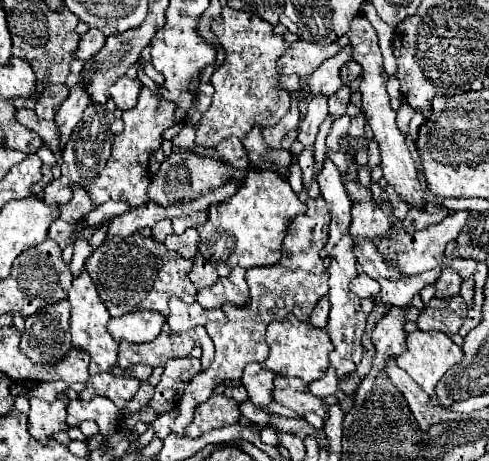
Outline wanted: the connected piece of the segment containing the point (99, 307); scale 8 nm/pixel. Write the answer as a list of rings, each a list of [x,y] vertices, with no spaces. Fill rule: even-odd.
[[[81,271],[81,275],[73,279],[73,285],[69,289],[69,303],[71,303],[71,335],[73,335],[71,343],[75,349],[89,353],[91,357],[88,366],[89,375],[111,371],[111,367],[117,363],[119,345],[113,341],[113,337],[107,331],[107,323],[111,317],[105,311],[105,305],[101,303],[97,289],[89,279],[89,275],[85,275],[85,271]]]

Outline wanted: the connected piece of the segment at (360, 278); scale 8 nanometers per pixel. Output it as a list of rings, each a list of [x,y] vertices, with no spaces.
[[[365,273],[357,275],[351,283],[349,283],[349,289],[359,297],[359,299],[365,299],[365,297],[373,297],[379,293],[379,283],[371,277],[367,277]]]

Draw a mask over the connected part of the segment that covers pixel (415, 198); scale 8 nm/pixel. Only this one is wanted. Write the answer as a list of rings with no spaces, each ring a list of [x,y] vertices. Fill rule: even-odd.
[[[357,15],[357,19],[353,19],[353,27],[349,31],[349,41],[351,41],[351,47],[353,47],[353,61],[357,61],[363,67],[359,91],[363,95],[363,111],[367,113],[371,129],[375,133],[375,141],[379,143],[381,163],[383,163],[383,177],[395,189],[399,199],[405,201],[411,209],[413,207],[425,207],[425,191],[423,191],[421,181],[419,181],[417,163],[413,161],[411,151],[407,149],[405,137],[397,131],[395,111],[391,109],[389,95],[385,91],[387,73],[383,69],[383,57],[381,57],[381,51],[379,51],[379,45],[377,45],[377,33],[375,33],[373,25],[363,15]]]

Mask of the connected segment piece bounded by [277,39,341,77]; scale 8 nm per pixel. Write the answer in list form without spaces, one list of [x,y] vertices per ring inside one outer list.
[[[299,39],[297,43],[291,45],[289,51],[285,51],[285,55],[277,61],[277,69],[281,75],[297,75],[297,77],[307,77],[311,75],[323,61],[327,61],[329,57],[333,57],[341,51],[338,43],[333,45],[313,45],[313,43],[305,43],[303,39]]]

